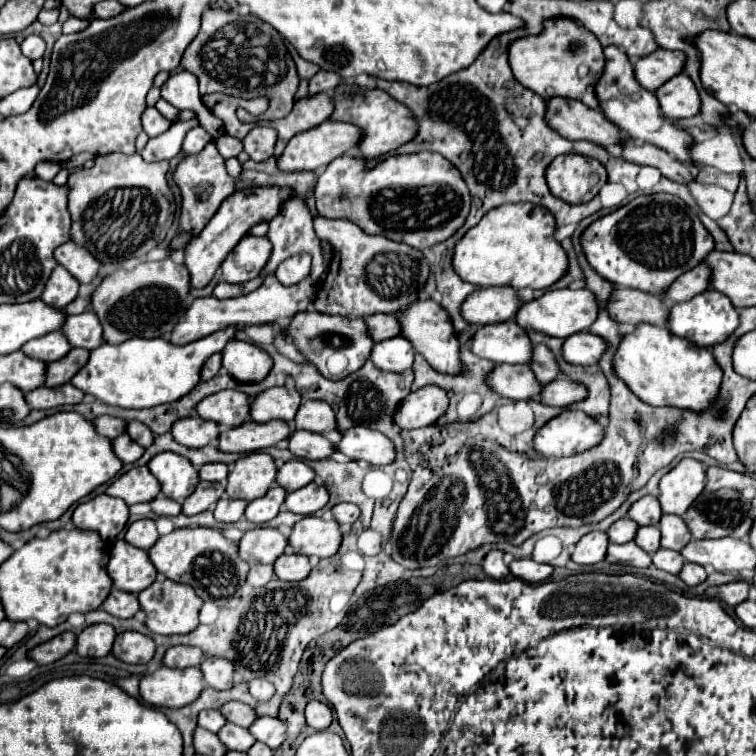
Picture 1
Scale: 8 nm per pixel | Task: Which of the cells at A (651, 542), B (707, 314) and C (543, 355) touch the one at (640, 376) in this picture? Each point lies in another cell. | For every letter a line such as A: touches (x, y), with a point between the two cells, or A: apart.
A: apart
B: touches (685, 338)
C: apart

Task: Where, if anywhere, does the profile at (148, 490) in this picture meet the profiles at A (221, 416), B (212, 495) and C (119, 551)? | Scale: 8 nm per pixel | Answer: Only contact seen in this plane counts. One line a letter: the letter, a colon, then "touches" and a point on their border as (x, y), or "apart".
A: apart
B: apart
C: apart

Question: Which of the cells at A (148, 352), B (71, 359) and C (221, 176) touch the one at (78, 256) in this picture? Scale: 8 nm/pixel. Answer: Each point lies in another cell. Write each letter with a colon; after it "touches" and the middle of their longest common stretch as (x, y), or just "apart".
A: apart
B: apart
C: apart

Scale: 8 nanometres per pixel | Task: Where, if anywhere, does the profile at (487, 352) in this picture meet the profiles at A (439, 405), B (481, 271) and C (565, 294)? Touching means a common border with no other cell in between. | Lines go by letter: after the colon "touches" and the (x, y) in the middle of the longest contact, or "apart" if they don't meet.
A: apart
B: apart
C: touches (519, 325)

